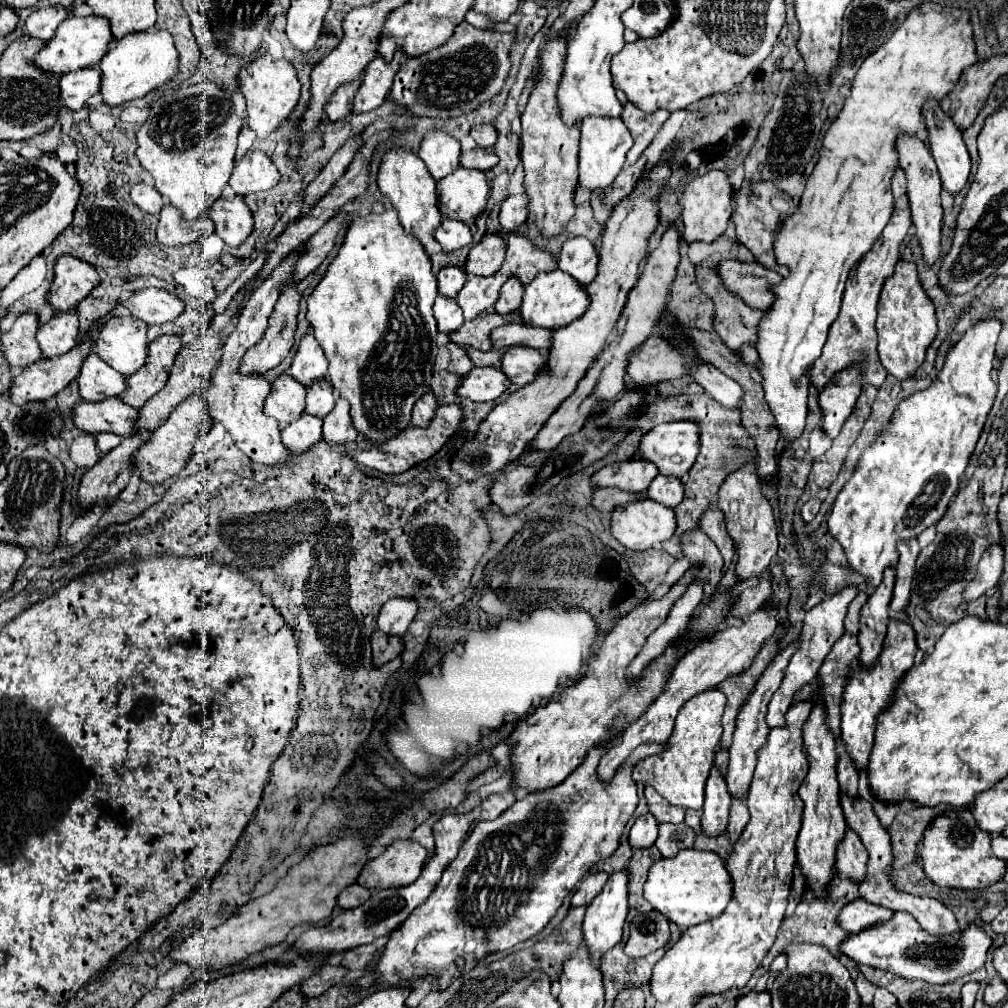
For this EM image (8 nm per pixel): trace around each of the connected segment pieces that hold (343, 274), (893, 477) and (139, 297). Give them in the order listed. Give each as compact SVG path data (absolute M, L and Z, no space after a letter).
M391 206L383 212L355 216L351 220L337 256L307 298L307 320L329 360L333 388L349 402L357 432L373 442L385 442L399 434L411 422L413 404L431 390L431 368L437 356L437 326L431 310L435 298L437 278L431 272L431 260L423 244L403 230Z
M985 318L969 328L955 346L949 348L943 368L927 390L915 392L897 404L889 424L877 434L875 442L859 456L851 478L839 492L831 516L827 520L829 532L843 546L847 562L853 570L859 570L873 586L879 586L883 570L897 564L897 542L919 536L925 528L939 522L947 510L951 496L957 492L959 478L963 476L969 456L975 450L979 434L985 426L987 414L993 406L997 384L991 378L995 344L1001 332L999 318Z
M155 288L137 290L131 298L119 300L119 304L125 306L131 312L131 316L143 320L145 324L171 322L185 310L185 304L177 296Z

